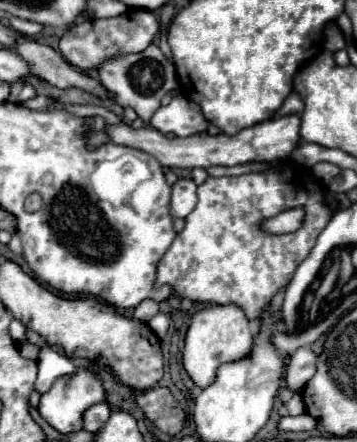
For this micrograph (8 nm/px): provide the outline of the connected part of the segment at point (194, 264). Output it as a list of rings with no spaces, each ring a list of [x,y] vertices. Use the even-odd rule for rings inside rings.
[[[285,163],[279,167],[269,165],[265,171],[239,175],[239,177],[209,177],[197,187],[197,207],[185,217],[185,229],[175,237],[169,251],[163,255],[157,267],[157,285],[171,285],[175,293],[193,303],[205,305],[225,305],[233,303],[241,307],[249,321],[261,317],[263,309],[271,303],[273,295],[289,285],[293,271],[301,261],[307,259],[317,235],[325,229],[325,223],[333,217],[331,207],[325,203],[323,187],[313,179],[305,167]],[[285,207],[301,207],[305,219],[301,227],[289,235],[265,235],[261,223],[265,219],[279,215]]]

